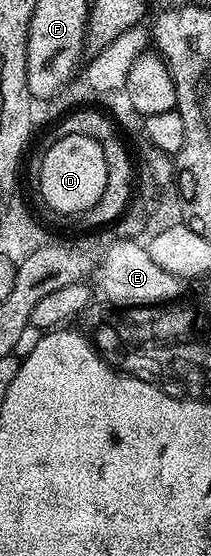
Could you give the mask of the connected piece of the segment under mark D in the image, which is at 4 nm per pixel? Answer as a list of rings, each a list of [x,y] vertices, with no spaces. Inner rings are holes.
[[[94,137],[52,139],[40,159],[40,195],[44,203],[61,217],[80,215],[98,202],[106,190],[106,155],[103,145]]]

